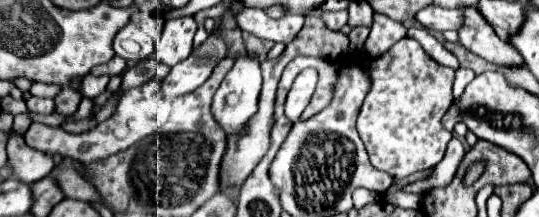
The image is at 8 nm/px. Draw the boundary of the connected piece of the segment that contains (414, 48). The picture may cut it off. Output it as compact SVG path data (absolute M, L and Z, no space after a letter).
M401 38L399 42L393 44L385 54L372 58L359 54L357 62L365 68L369 80L371 80L371 90L365 96L365 102L361 106L359 122L357 128L361 132L361 140L369 152L371 164L393 178L407 178L413 172L419 170L429 170L439 164L439 160L445 156L447 142L451 140L451 132L447 132L441 124L441 118L449 110L453 102L453 80L455 80L455 70L449 66L443 66L435 62L417 40L413 38Z

